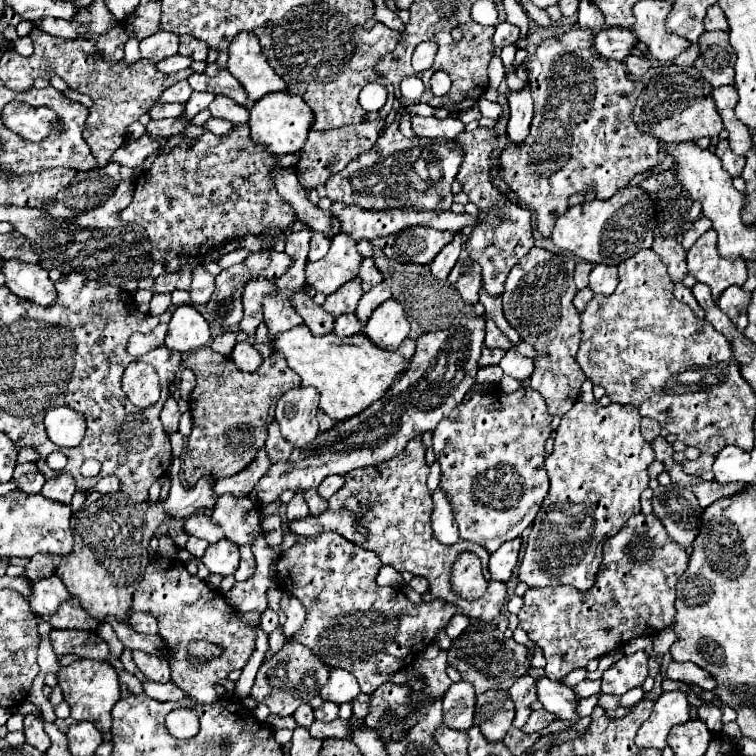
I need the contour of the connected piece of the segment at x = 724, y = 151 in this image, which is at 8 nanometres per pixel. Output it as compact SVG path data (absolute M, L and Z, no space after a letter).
M720 141L720 143L716 145L716 155L720 157L720 161L722 161L724 169L726 169L732 177L738 177L738 175L742 173L746 159L744 159L744 157L734 155L734 153L732 153L732 149L728 147L728 141Z

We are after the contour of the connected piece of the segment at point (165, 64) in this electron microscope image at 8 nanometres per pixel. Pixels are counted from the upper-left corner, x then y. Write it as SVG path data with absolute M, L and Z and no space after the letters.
M172 55L172 57L166 57L164 61L158 61L156 63L156 69L170 75L170 73L176 73L176 71L182 71L186 67L190 67L190 59L188 57L182 57L182 55Z

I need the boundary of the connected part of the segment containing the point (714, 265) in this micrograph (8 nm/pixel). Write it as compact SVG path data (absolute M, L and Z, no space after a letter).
M714 229L704 233L692 249L686 253L688 273L696 277L696 281L706 283L712 291L714 301L720 299L722 291L730 285L742 285L746 281L746 261L730 261L718 253L718 235Z

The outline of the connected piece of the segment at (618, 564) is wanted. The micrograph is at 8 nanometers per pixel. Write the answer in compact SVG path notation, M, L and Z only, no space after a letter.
M638 513L630 517L624 527L610 539L606 539L604 545L604 561L602 569L598 571L596 583L590 591L578 593L570 585L560 587L546 587L546 589L528 589L524 595L524 605L518 613L520 629L524 629L538 647L542 647L546 657L546 677L552 681L564 679L572 669L586 669L590 659L600 659L608 651L614 651L628 643L634 637L650 637L666 629L676 615L674 601L676 601L676 583L680 575L688 567L688 555L682 547L674 545L670 537L666 537L666 529L654 513L644 515Z

